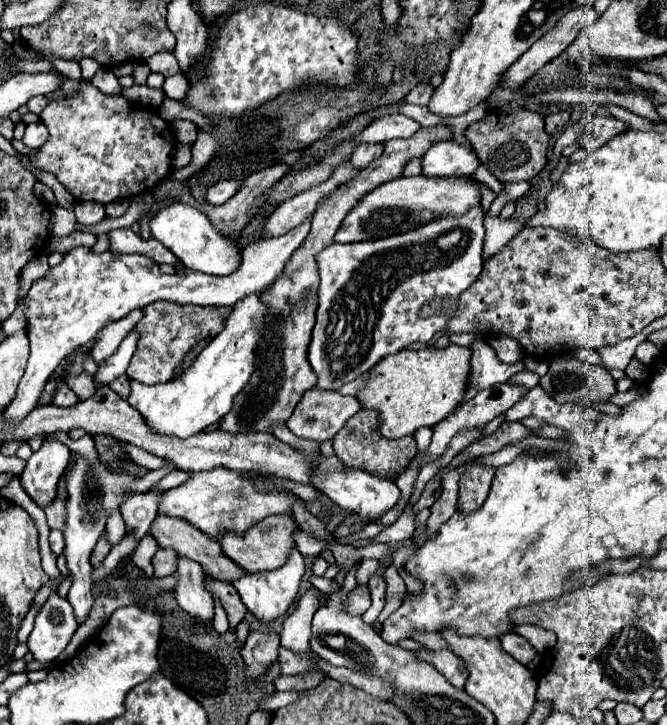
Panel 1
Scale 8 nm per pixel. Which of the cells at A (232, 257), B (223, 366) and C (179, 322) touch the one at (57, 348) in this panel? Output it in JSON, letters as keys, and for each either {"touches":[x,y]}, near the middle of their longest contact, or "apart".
{"A":{"touches":[213,274]},"B":{"touches":[251,294]},"C":{"touches":[186,304]}}

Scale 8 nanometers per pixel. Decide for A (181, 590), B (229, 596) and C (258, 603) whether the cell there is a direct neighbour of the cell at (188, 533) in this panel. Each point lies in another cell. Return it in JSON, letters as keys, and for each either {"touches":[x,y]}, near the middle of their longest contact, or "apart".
{"A":{"touches":[193,561]},"B":{"touches":[221,581]},"C":{"touches":[238,577]}}

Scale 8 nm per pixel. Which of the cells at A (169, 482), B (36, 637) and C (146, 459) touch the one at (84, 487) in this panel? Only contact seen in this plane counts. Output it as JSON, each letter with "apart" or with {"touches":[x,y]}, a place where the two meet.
{"A":{"touches":[164,477]},"B":{"touches":[72,610]},"C":{"touches":[158,467]}}

